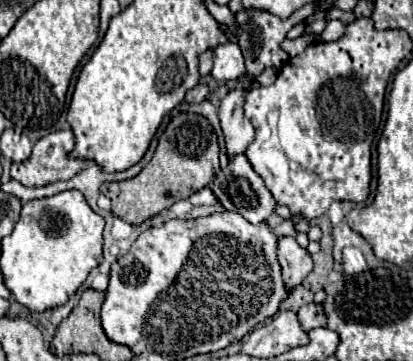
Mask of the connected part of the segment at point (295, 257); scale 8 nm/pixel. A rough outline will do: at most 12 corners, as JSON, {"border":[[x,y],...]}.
{"border":[[280,237],[278,261],[288,291],[312,271],[308,251]]}

